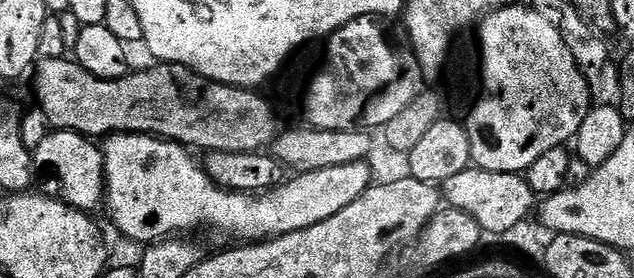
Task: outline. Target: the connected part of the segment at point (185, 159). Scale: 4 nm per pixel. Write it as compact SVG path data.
M113 134L103 143L102 153L106 210L108 206L113 224L126 237L143 244L184 236L187 230L217 230L240 244L278 238L330 220L374 182L369 163L362 161L296 174L263 194L239 194L217 186L179 142L155 134Z

